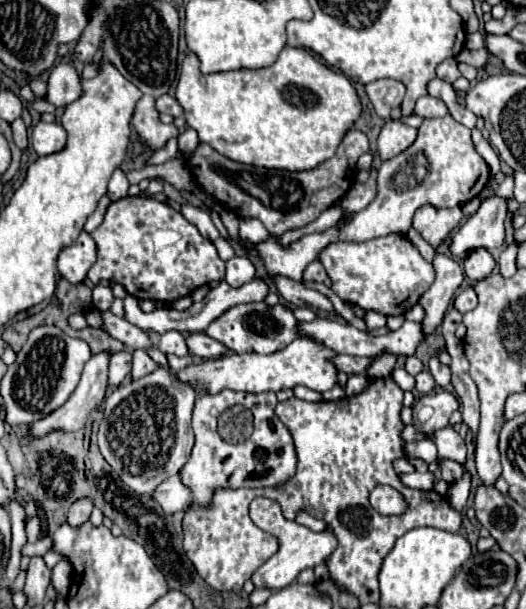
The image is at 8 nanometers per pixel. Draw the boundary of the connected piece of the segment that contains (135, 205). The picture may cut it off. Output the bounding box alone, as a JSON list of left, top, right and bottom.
[89,196,225,302]

